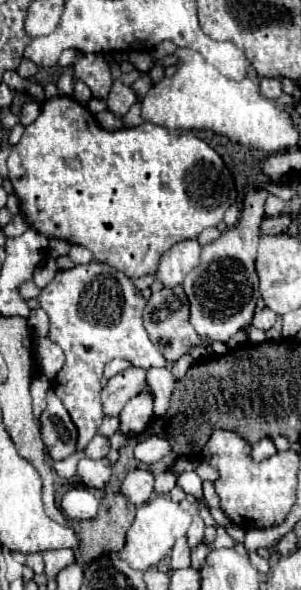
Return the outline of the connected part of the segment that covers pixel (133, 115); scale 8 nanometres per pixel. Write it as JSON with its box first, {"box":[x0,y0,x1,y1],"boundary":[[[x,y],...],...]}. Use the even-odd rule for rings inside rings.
{"box":[122,101,142,127],"boundary":[[[138,101],[136,105],[130,107],[130,111],[122,117],[122,121],[124,121],[124,127],[138,127],[138,125],[142,125],[142,117],[140,117],[140,101]]]}

